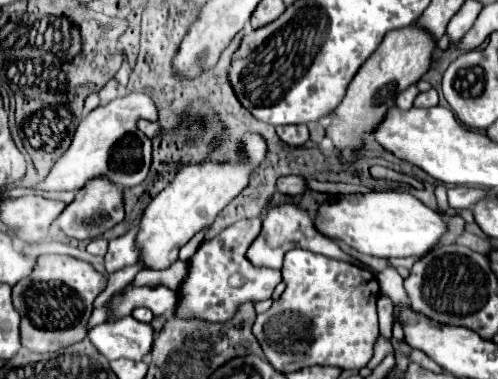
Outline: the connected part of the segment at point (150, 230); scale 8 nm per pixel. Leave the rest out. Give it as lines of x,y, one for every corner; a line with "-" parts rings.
246,132
238,140
238,158
226,160
226,162
204,162
204,164
192,164
182,166
174,180
150,202
146,208
142,220
140,220
140,232
138,232
138,246
140,246
140,258
150,270
164,270
170,264
176,262
178,250
196,234
196,230
202,230
204,226
212,224
218,216
218,212
232,202
248,184
252,172
266,160
268,148
264,136
256,132

